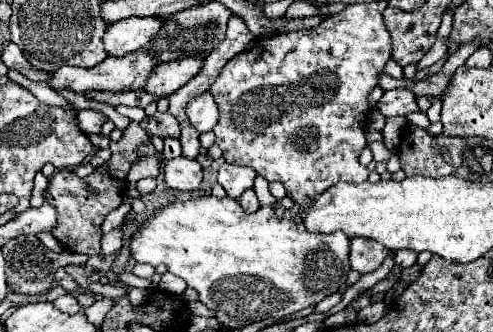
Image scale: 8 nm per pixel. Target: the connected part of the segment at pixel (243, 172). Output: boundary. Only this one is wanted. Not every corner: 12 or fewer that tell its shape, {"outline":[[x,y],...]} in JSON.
{"outline":[[224,163],[218,183],[232,199],[252,189],[252,167]]}

